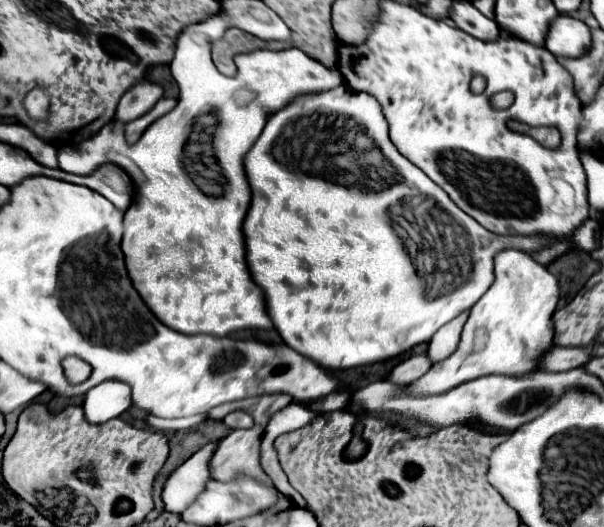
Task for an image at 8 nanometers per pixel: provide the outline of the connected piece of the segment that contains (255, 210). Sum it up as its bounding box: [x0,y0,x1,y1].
[244,85,556,369]

